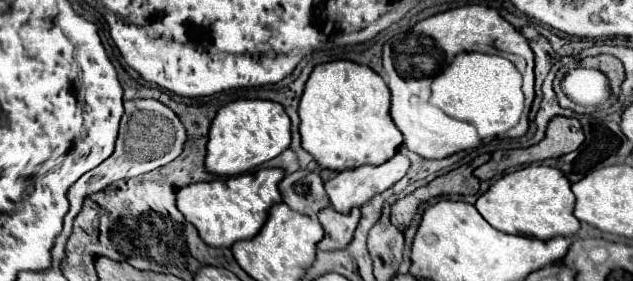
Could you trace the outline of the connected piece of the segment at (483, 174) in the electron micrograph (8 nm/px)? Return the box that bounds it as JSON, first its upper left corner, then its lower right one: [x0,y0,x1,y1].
[474,116,584,180]

